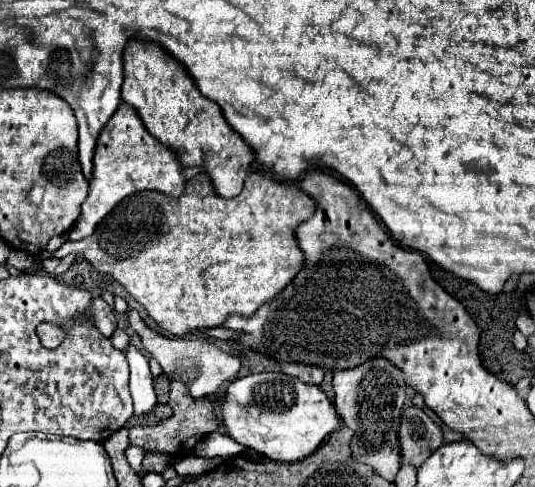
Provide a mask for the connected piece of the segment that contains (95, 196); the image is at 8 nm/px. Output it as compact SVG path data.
M121 103L97 139L97 149L93 155L93 171L91 171L91 191L81 205L81 215L77 217L73 229L69 231L69 237L73 241L89 237L95 231L97 223L123 197L145 189L159 191L169 197L181 197L185 191L185 181L181 177L181 163L177 161L175 153L171 153L169 147L161 145L145 129L137 111L131 105Z

